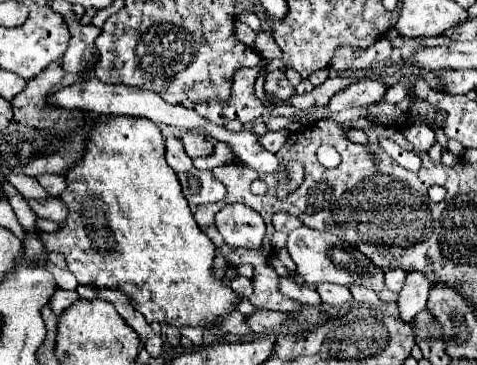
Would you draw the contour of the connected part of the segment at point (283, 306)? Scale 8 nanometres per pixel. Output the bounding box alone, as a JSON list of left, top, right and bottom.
[242,242,302,312]

